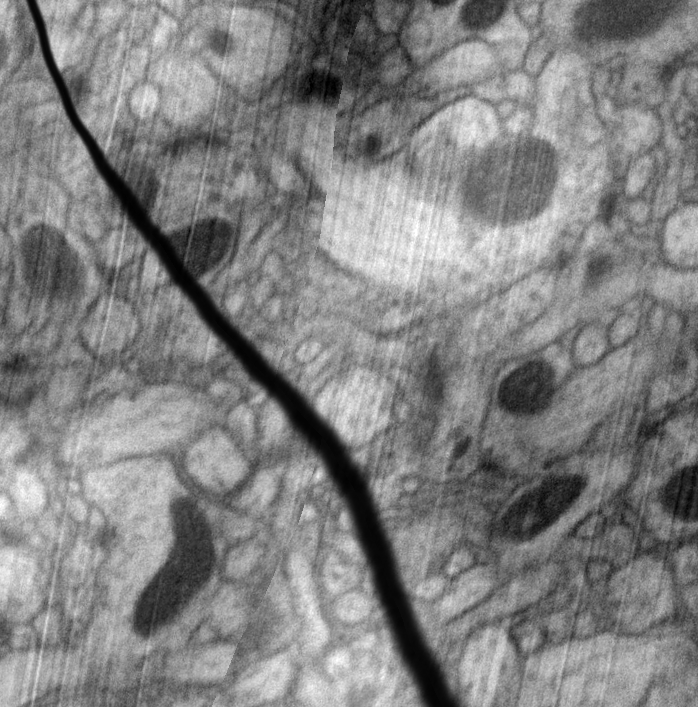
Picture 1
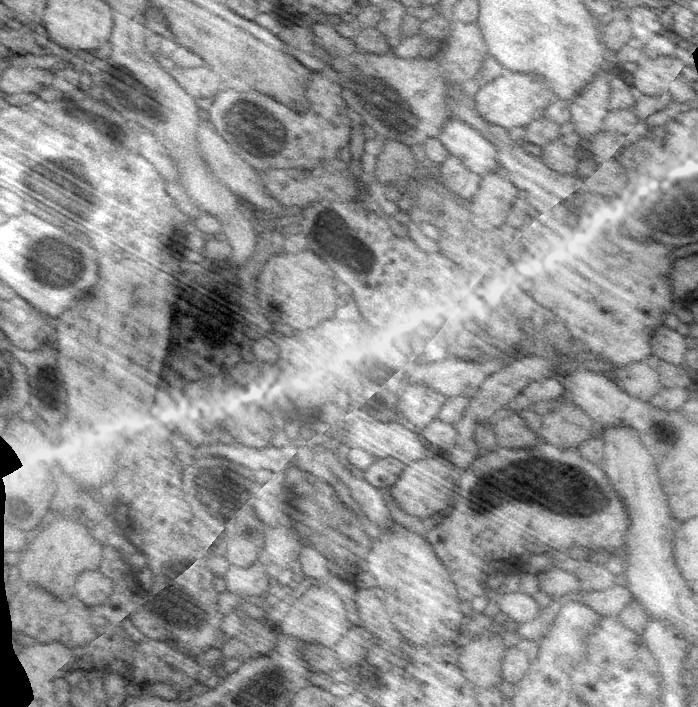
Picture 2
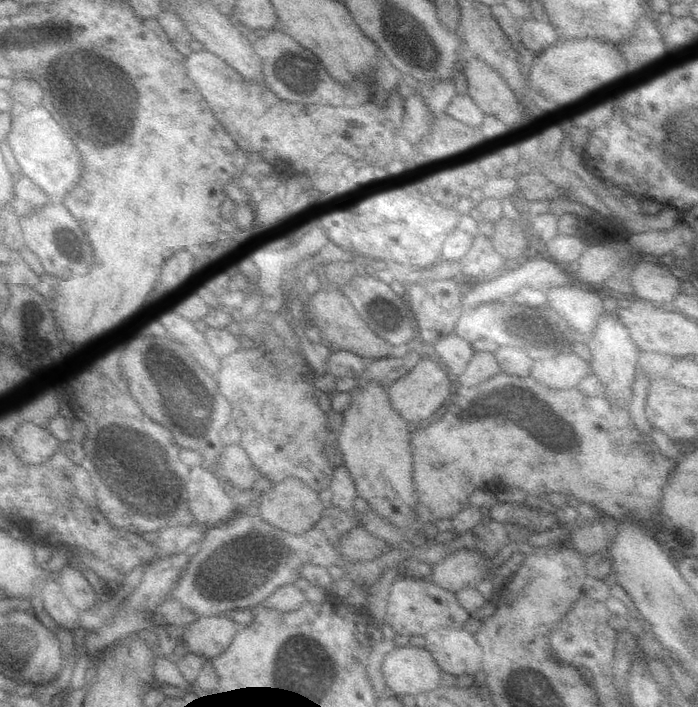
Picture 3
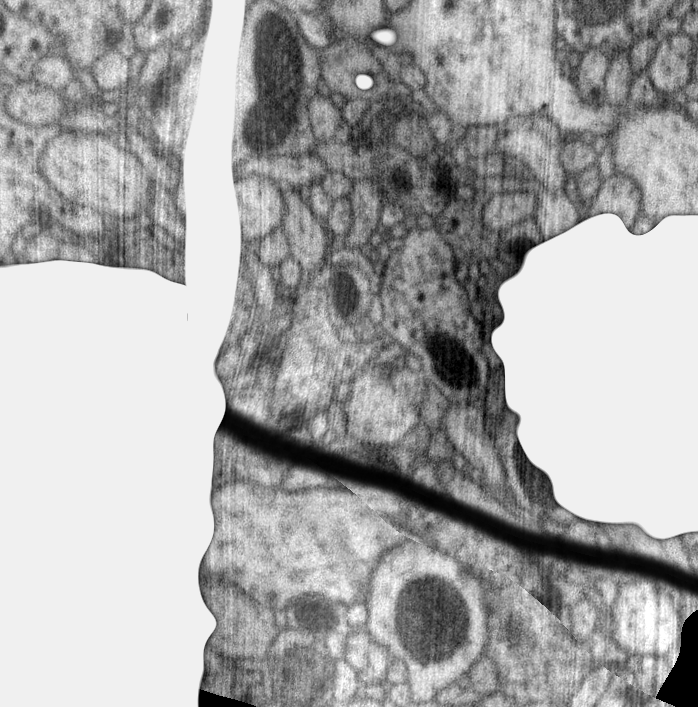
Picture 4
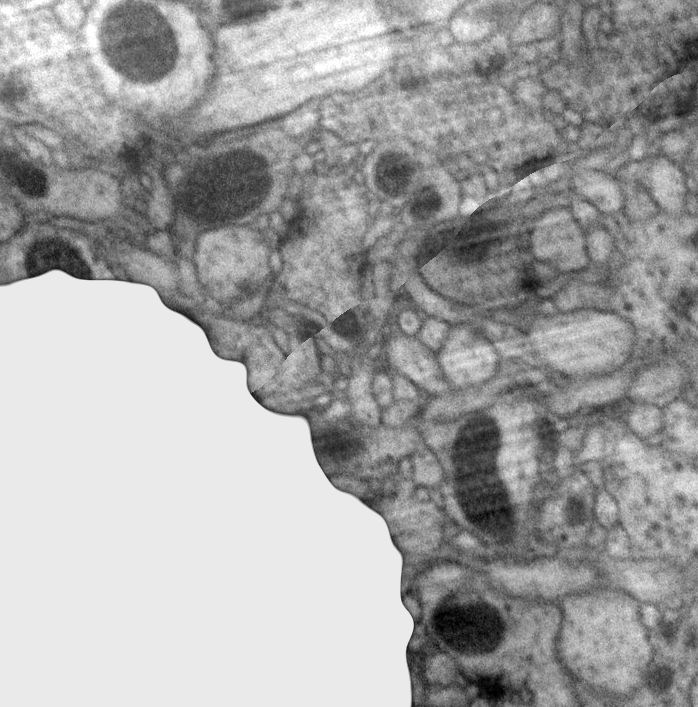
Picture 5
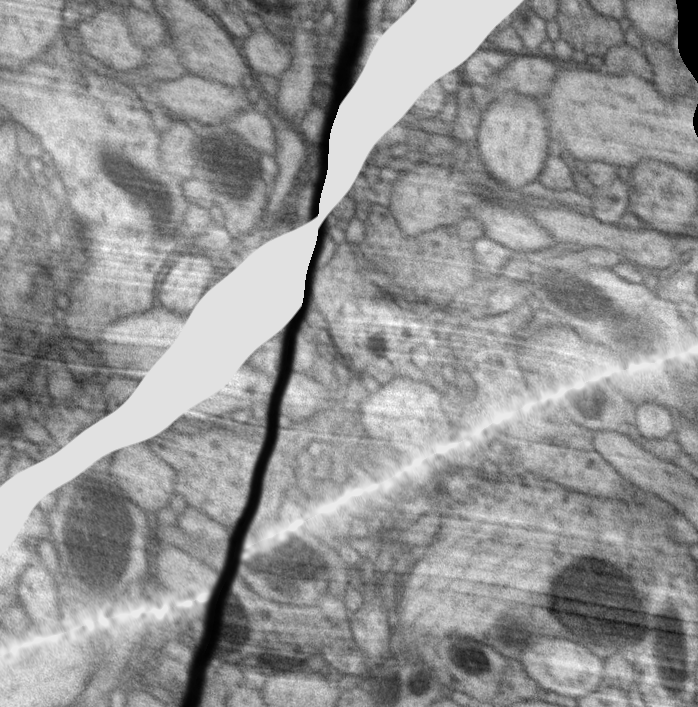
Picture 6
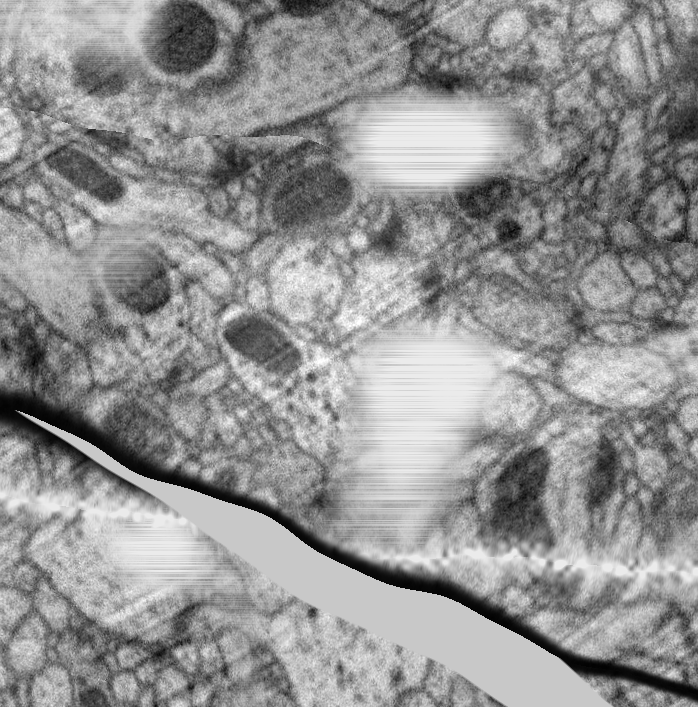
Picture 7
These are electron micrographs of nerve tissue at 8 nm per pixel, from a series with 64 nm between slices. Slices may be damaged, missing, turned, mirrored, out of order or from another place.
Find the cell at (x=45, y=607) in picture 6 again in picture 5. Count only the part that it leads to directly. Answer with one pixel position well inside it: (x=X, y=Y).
(x=667, y=183)

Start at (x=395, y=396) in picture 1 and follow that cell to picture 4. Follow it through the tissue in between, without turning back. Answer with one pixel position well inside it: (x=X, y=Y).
(x=384, y=403)

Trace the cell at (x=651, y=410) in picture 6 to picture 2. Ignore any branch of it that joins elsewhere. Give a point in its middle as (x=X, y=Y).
(x=203, y=84)

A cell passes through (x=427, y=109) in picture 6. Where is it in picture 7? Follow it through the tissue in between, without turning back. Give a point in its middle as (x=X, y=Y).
(x=240, y=660)

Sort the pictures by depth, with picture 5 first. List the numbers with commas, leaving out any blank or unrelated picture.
5, 4, 7, 2, 1, 3, 6

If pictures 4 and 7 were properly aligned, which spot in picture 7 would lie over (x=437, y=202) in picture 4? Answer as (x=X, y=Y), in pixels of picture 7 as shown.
(x=330, y=487)

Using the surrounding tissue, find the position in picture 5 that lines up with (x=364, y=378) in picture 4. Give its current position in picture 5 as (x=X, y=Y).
(x=261, y=278)

